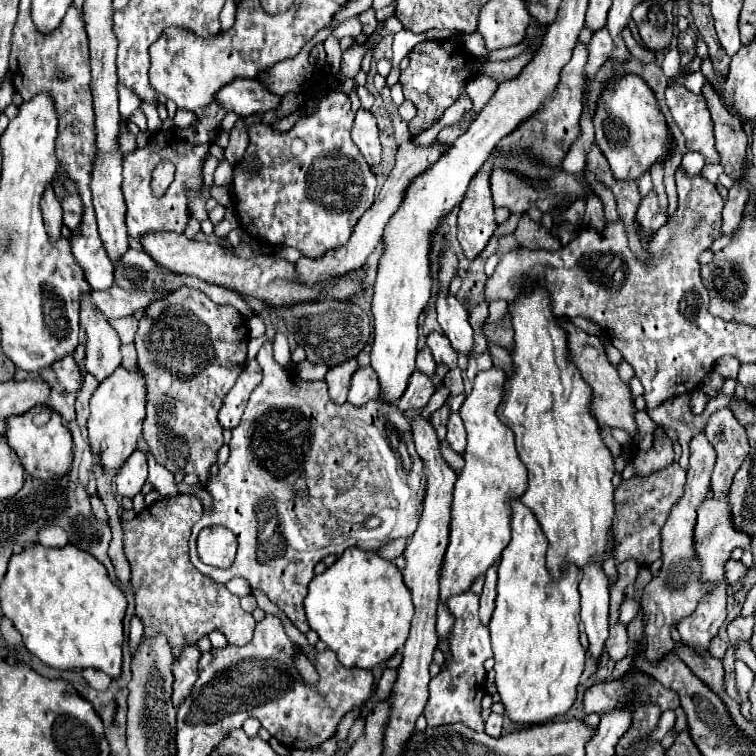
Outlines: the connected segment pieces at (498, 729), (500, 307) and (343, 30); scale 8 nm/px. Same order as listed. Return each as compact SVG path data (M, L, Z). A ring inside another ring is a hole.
M490 713L490 717L486 719L486 733L490 737L500 737L502 733L502 715L496 715L496 713Z
M492 301L490 303L490 315L488 315L488 319L494 321L494 323L498 323L498 321L502 321L502 317L504 317L506 311L508 311L508 305L504 301Z
M350 17L350 19L346 19L342 25L338 25L338 27L332 31L332 37L342 39L342 37L356 37L356 35L360 35L360 33L362 33L362 29L360 29L358 17Z

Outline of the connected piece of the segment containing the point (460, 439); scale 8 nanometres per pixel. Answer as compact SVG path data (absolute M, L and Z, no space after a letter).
M458 413L450 415L450 419L448 419L448 435L446 435L450 447L457 453L463 454L467 443L466 436L466 429L464 429L464 423L462 423L460 415Z

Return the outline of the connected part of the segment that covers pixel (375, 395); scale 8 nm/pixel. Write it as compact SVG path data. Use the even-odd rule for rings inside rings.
M372 367L358 369L352 377L352 387L348 393L348 403L362 407L368 401L378 401L380 399L380 381L378 375L374 373Z

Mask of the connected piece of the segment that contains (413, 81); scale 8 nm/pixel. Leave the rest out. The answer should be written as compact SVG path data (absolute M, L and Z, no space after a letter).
M438 39L438 41L418 43L408 57L410 57L410 63L400 75L400 85L404 91L404 99L412 101L416 107L416 117L408 123L410 135L416 137L418 133L438 123L444 111L458 101L458 97L466 89L466 83L472 81L472 77L476 75L476 59L458 39Z

